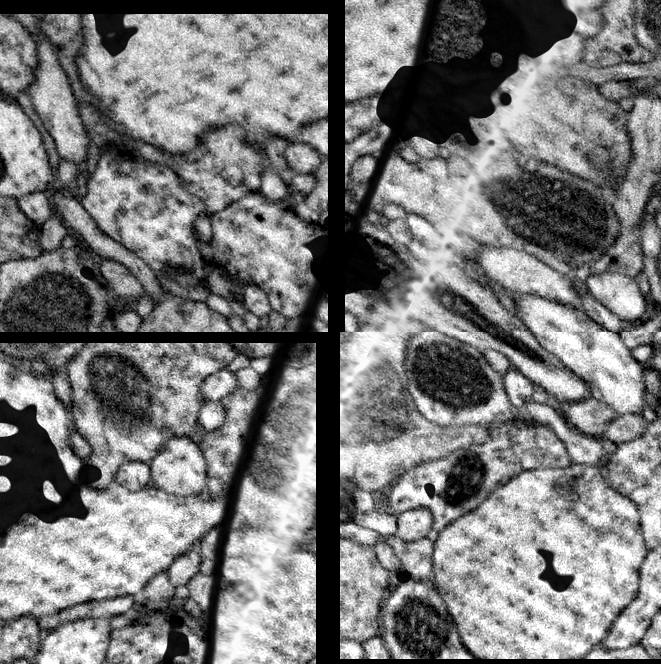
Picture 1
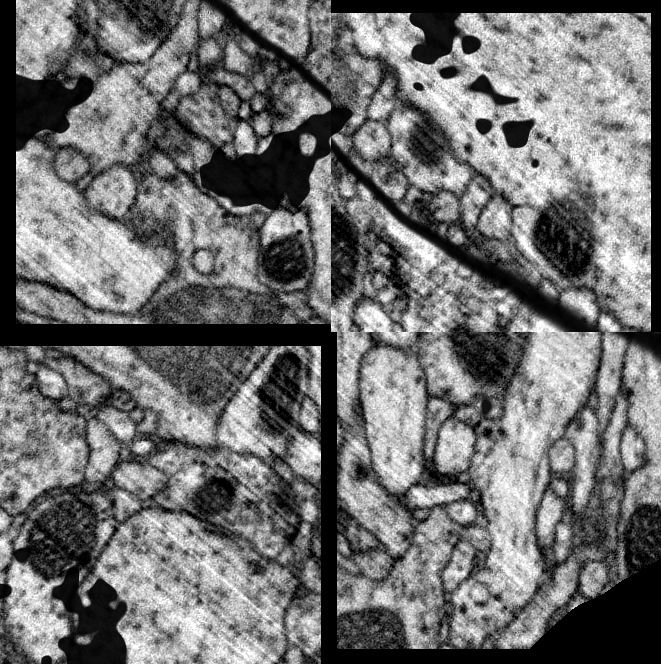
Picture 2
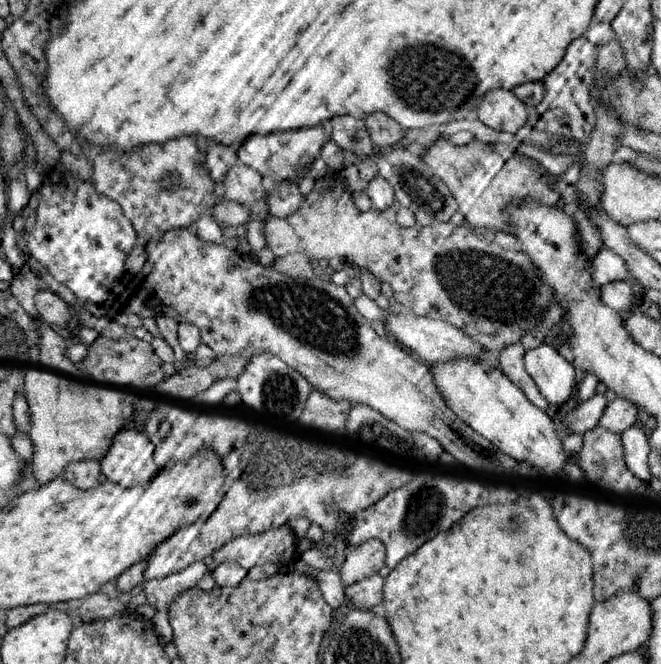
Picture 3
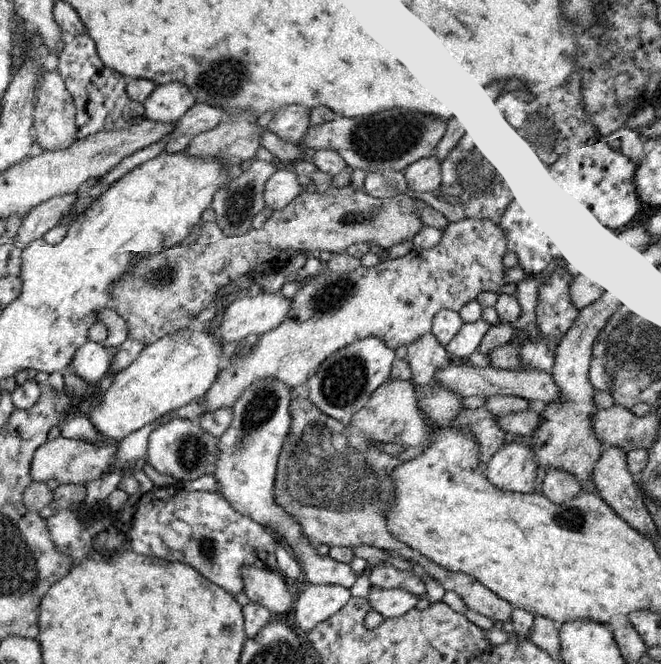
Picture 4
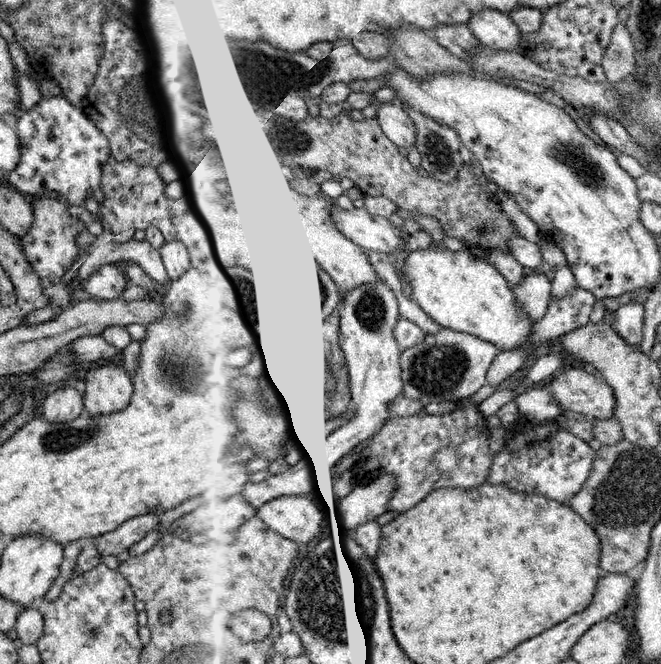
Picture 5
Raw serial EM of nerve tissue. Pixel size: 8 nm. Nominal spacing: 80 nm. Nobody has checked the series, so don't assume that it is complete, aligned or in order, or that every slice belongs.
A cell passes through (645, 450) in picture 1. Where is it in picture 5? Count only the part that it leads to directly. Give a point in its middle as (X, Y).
(631, 483)

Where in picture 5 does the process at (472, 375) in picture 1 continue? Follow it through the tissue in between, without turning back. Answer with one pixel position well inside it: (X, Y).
(368, 316)

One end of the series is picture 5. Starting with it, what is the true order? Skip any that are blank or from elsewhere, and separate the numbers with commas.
5, 4, 2, 3, 1

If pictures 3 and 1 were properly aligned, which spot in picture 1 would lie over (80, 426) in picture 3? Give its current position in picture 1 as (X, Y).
(129, 425)

